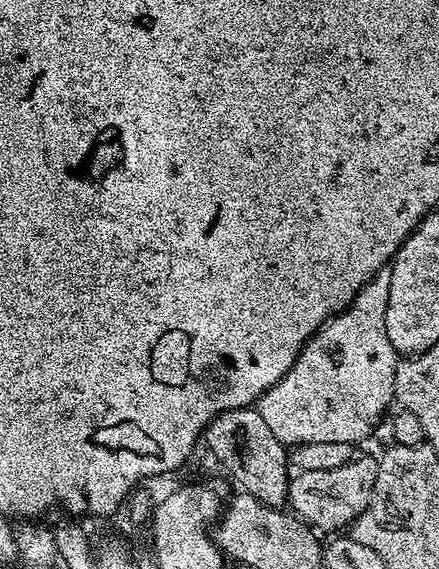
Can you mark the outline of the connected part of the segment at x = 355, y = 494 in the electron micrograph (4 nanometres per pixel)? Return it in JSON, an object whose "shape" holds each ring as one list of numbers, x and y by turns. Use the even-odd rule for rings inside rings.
{"shape":[[360,456,348,460,335,470,307,470,297,472,290,479,287,504,298,520,304,520,310,528,320,530,322,533,325,531,337,534,348,529,353,521,359,518,359,514,367,510,371,494,375,490,377,460,374,457]]}

